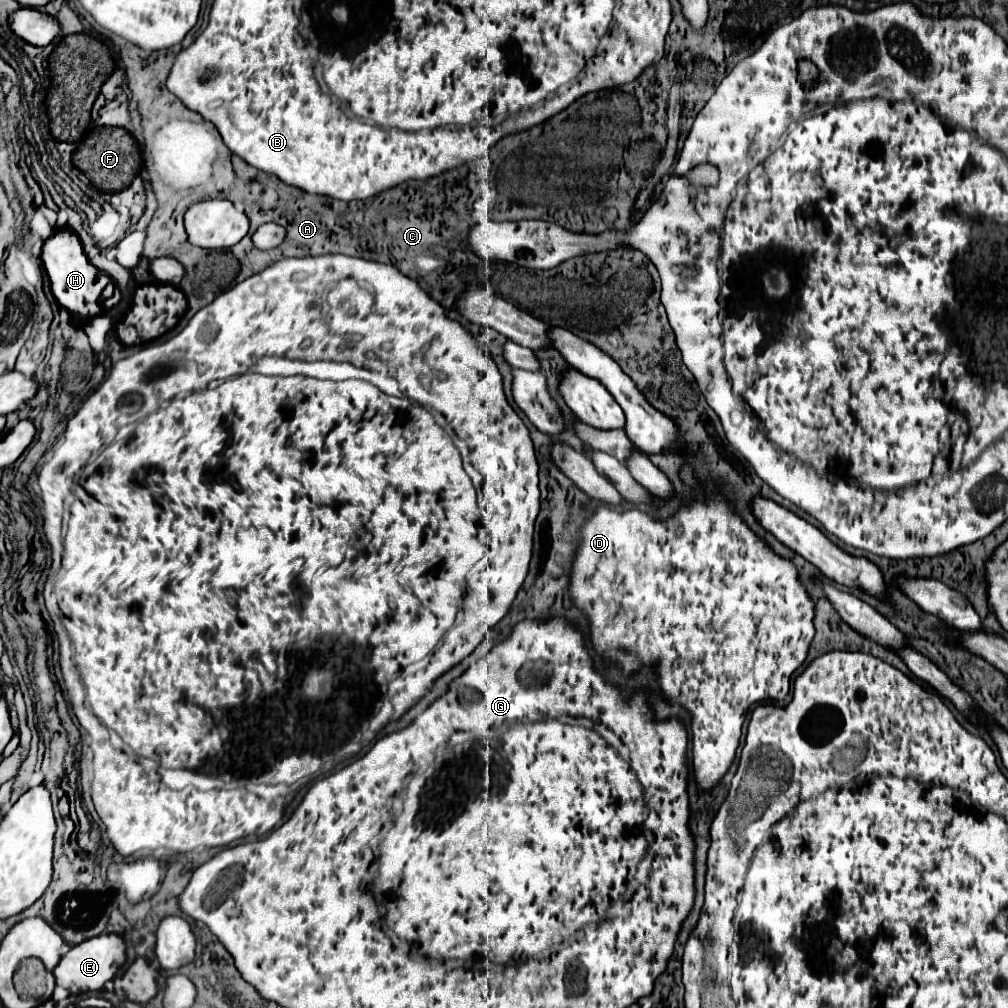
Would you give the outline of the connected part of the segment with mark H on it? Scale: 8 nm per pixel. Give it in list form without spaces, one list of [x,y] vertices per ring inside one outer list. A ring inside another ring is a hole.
[[[67,226],[55,228],[53,234],[45,240],[41,260],[43,260],[43,266],[45,266],[47,274],[49,274],[51,290],[53,290],[55,300],[71,312],[73,320],[81,322],[85,318],[99,316],[99,314],[107,312],[109,308],[113,308],[119,302],[119,294],[117,292],[109,294],[109,298],[103,296],[105,288],[117,288],[115,282],[109,276],[101,276],[99,270],[87,260],[85,252],[81,248],[79,236],[75,232],[71,232]]]

